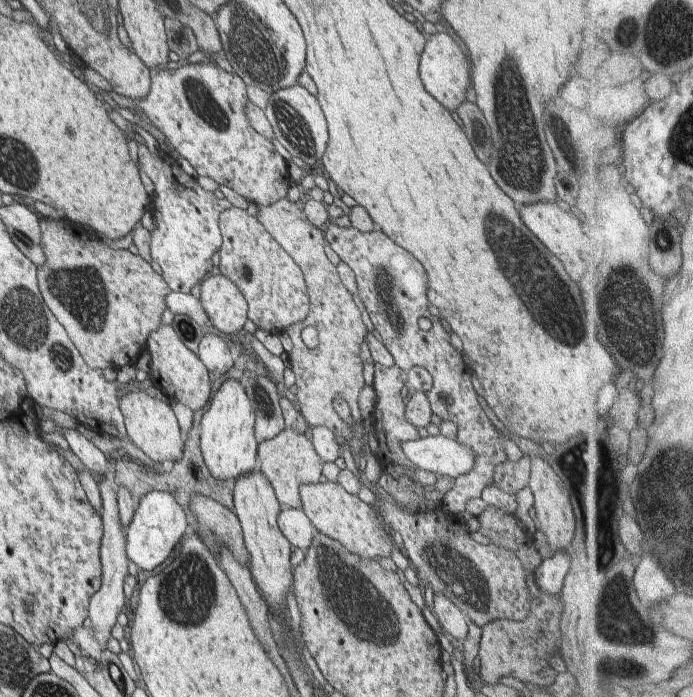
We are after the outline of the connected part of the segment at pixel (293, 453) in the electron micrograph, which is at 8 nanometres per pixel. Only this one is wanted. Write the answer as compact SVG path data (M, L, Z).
M285 428L274 438L260 442L257 449L257 469L270 482L281 506L302 509L300 488L304 484L317 484L323 480L322 466L325 463L316 454L312 442L303 434Z

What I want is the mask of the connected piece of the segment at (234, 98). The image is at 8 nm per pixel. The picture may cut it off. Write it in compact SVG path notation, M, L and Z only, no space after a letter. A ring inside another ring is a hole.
M210 62L170 64L153 71L148 96L132 103L132 107L144 114L162 132L174 150L192 165L199 176L208 176L218 184L230 186L248 203L253 202L262 208L285 198L292 181L286 160L275 150L274 144L260 135L246 118L246 104L249 100L246 85L240 76L228 74Z

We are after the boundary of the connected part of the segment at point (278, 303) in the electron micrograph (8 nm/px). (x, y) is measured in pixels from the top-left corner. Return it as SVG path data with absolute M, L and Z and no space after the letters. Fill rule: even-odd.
M231 207L220 214L219 228L222 245L218 250L220 265L216 271L236 284L236 288L242 292L247 300L248 319L257 329L268 333L278 333L302 322L310 310L302 270L267 232L258 217L250 216L246 210Z

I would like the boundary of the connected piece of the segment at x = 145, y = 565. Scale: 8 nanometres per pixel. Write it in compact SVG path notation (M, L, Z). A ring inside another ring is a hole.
M153 491L148 492L140 499L140 507L135 511L126 532L125 550L127 558L132 560L138 569L152 572L172 555L172 550L178 548L182 538L185 536L186 514L182 506L176 502L176 498L170 492Z

